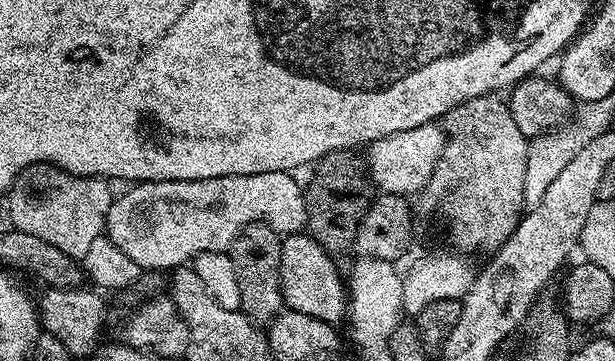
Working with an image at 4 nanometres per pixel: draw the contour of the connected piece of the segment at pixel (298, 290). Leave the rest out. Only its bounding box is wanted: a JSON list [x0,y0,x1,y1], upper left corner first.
[280,232,348,323]

